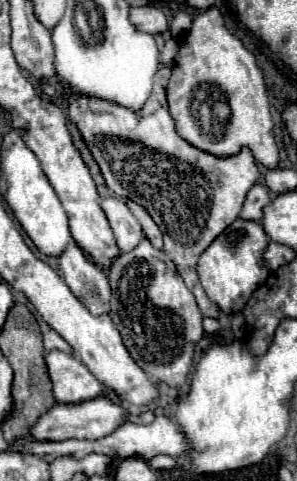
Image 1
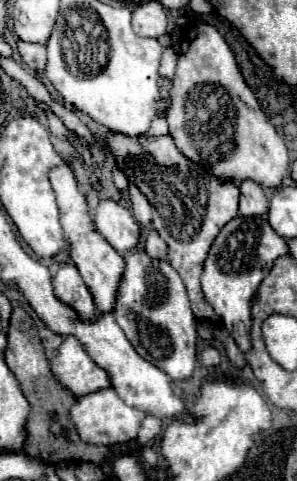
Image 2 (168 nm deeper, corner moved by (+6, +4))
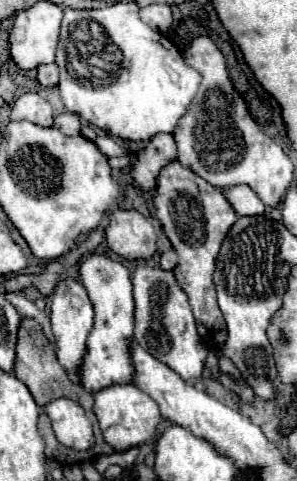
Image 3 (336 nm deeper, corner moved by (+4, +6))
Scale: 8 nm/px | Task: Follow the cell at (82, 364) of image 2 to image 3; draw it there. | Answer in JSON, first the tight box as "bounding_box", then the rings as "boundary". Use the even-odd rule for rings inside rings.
{"bounding_box":[80,254,134,392],"boundary":[[[92,254],[80,264],[80,280],[92,302],[106,302],[106,306],[94,306],[94,328],[88,336],[88,352],[80,370],[82,386],[88,392],[98,392],[112,384],[128,384],[134,376],[134,298],[128,268],[120,260],[112,260],[104,254]]]}

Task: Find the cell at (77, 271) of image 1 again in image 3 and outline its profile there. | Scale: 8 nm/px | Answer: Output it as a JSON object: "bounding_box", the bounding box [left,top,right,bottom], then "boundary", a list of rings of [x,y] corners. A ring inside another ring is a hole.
{"bounding_box":[52,278,94,374],"boundary":[[[66,278],[62,280],[54,294],[52,294],[52,332],[56,338],[56,356],[60,366],[68,372],[68,374],[78,374],[78,368],[82,366],[82,358],[86,354],[86,338],[88,332],[92,330],[92,318],[94,318],[94,310],[92,310],[92,302],[84,290],[84,286],[74,280],[74,278]]]}

